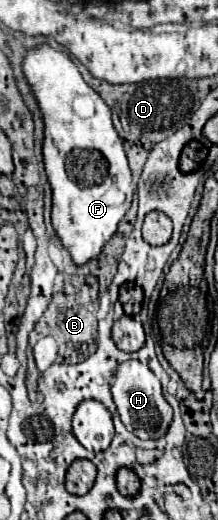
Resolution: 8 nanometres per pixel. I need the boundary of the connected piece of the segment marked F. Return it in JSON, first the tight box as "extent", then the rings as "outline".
{"extent":[23,45,133,265],"outline":[[[41,45],[27,51],[23,59],[23,71],[33,87],[35,99],[41,107],[45,121],[45,141],[43,141],[43,157],[49,185],[53,189],[53,229],[59,235],[63,247],[69,251],[75,265],[85,265],[87,261],[99,257],[103,245],[117,231],[119,221],[131,207],[133,185],[131,185],[131,169],[125,157],[123,141],[113,127],[109,105],[85,83],[77,65],[63,51],[53,49],[51,45]]]}

